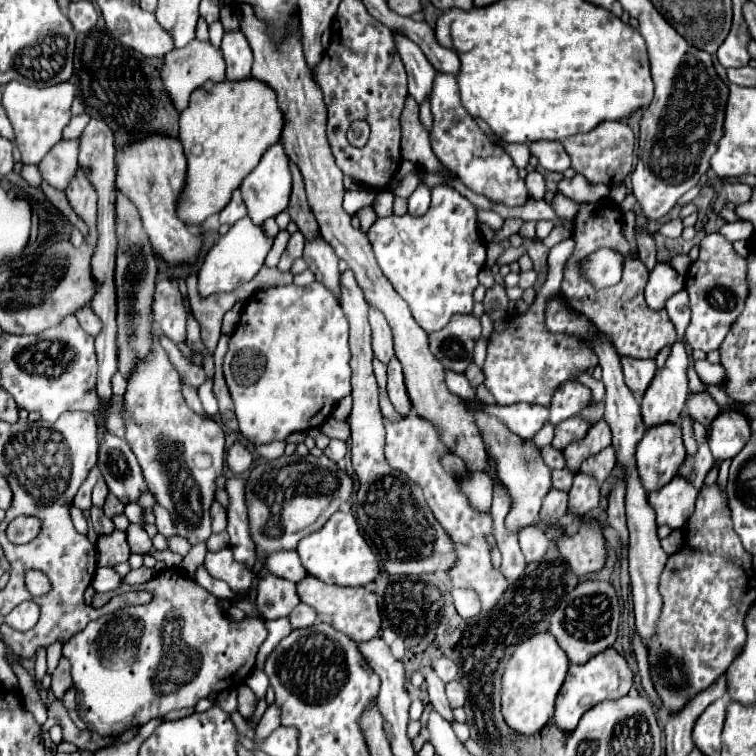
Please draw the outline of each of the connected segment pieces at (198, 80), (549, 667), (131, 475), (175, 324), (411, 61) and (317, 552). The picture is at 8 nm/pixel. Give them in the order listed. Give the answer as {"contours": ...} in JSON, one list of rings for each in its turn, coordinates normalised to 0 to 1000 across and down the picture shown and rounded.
{"contours":[[[[257,52],[243,65],[233,65],[217,75],[212,99],[214,99],[214,110],[220,115],[220,123],[225,126],[225,134],[230,136],[230,142],[238,142],[235,147],[243,147],[251,136],[254,120],[267,115],[267,110],[272,110],[272,107],[294,107],[296,94],[299,94],[299,86],[296,86],[294,70],[288,65],[283,65],[278,57],[267,57],[267,54]]],[[[725,835],[709,837],[683,856],[664,893],[664,948],[677,967],[706,972],[730,954],[733,925],[743,909],[751,880],[751,869]]],[[[146,573],[140,575],[135,591],[130,594],[130,618],[135,618],[135,634],[143,647],[161,665],[175,665],[193,647],[188,620],[164,581]]],[[[212,369],[206,374],[201,409],[204,409],[206,433],[217,443],[222,443],[233,454],[246,451],[246,427],[251,409],[246,409],[243,390],[225,369]]],[[[521,46],[526,70],[537,86],[540,97],[540,123],[553,134],[561,136],[571,126],[571,104],[577,99],[577,91],[569,86],[558,65],[542,54],[534,46]]],[[[444,676],[439,681],[439,687],[434,687],[429,692],[429,697],[423,697],[421,702],[415,702],[415,708],[407,708],[405,713],[399,713],[399,718],[394,718],[392,731],[399,742],[399,750],[415,761],[423,769],[431,771],[442,771],[450,776],[476,776],[476,774],[487,774],[489,769],[495,769],[500,763],[500,739],[495,737],[492,726],[487,724],[487,718],[481,716],[471,684],[466,679],[452,679]]]]}

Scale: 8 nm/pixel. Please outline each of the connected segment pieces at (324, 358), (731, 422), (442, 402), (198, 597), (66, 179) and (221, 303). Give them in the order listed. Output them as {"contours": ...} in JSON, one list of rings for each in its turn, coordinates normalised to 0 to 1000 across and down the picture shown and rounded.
{"contours":[[[[421,372],[405,380],[386,374],[336,388],[325,398],[317,430],[302,451],[294,491],[310,530],[317,570],[336,589],[376,583],[384,573],[418,567],[434,554],[442,536],[466,517],[460,427],[447,396]]],[[[955,544],[934,565],[934,570],[937,570],[937,589],[947,610],[958,610],[976,602],[995,575],[989,552],[974,544]]],[[[325,7],[315,9],[312,17],[317,28],[317,38],[328,52],[328,60],[336,70],[336,86],[333,86],[333,102],[352,110],[365,120],[368,142],[376,152],[376,171],[370,179],[370,189],[384,208],[397,221],[397,229],[402,234],[407,271],[421,292],[426,313],[442,327],[444,337],[460,348],[460,353],[468,358],[474,377],[481,385],[484,398],[503,409],[521,443],[521,464],[524,472],[532,480],[534,488],[534,507],[540,517],[540,528],[545,536],[545,544],[569,557],[577,560],[582,581],[590,586],[590,594],[616,612],[619,623],[638,623],[651,631],[651,636],[659,636],[653,620],[646,612],[646,599],[640,594],[640,583],[632,573],[632,565],[627,560],[627,549],[619,544],[619,538],[611,533],[606,522],[598,522],[590,515],[587,507],[587,485],[574,475],[574,470],[566,462],[566,443],[548,427],[548,419],[542,417],[542,409],[537,401],[526,393],[521,380],[516,380],[516,372],[511,364],[505,364],[505,356],[500,348],[495,348],[495,332],[489,332],[489,319],[484,316],[484,308],[466,300],[466,287],[452,274],[455,261],[455,245],[452,234],[455,229],[442,216],[442,205],[437,200],[434,184],[431,184],[431,139],[426,134],[426,120],[418,112],[418,107],[410,102],[407,86],[402,81],[399,57],[397,49],[381,49],[370,62],[365,62],[357,54],[357,33],[344,28],[336,15]]],[[[235,753],[209,758],[201,769],[188,774],[188,782],[204,784],[204,792],[196,800],[164,803],[119,821],[114,832],[101,837],[82,856],[82,866],[95,877],[106,948],[114,954],[119,967],[132,972],[159,972],[172,962],[196,956],[198,951],[214,948],[230,938],[257,935],[275,917],[320,906],[328,890],[333,890],[339,864],[354,840],[344,819],[325,816],[317,824],[304,821],[288,803],[288,792],[270,776],[246,766]]],[[[82,184],[74,189],[50,221],[61,242],[79,253],[87,253],[103,226],[103,184]]],[[[251,364],[246,369],[246,380],[249,380],[254,411],[257,411],[262,427],[267,433],[267,454],[270,454],[272,464],[280,467],[286,462],[288,448],[291,448],[294,419],[315,398],[315,385],[307,385],[307,388],[299,388],[299,390],[283,390],[283,393],[275,393],[275,396],[265,396],[265,390],[259,385],[259,366],[257,364]]]]}

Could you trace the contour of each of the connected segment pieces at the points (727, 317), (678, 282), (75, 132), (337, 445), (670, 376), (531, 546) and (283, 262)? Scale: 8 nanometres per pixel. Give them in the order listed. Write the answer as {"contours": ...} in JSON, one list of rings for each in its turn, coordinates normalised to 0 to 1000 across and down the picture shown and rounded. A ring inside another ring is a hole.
{"contours":[[[[939,308],[926,321],[926,340],[913,351],[907,361],[907,388],[913,393],[913,430],[907,435],[907,451],[915,462],[939,467],[950,462],[966,438],[971,422],[981,414],[987,390],[992,388],[987,372],[987,340],[979,340],[968,321],[952,308]]],[[[868,348],[860,358],[854,377],[854,401],[873,411],[881,403],[881,396],[905,380],[905,364],[894,361],[884,348]]],[[[114,149],[95,155],[90,165],[83,171],[82,180],[106,180],[118,160],[119,153]]],[[[439,581],[437,583],[437,589],[429,594],[429,602],[434,604],[434,607],[442,607],[444,612],[450,612],[452,607],[455,607],[455,602],[458,602],[458,586],[455,583],[447,583],[447,581]]],[[[894,451],[889,456],[889,467],[878,488],[870,491],[870,496],[862,501],[860,512],[852,520],[849,554],[854,565],[897,557],[905,533],[913,522],[910,499],[907,499],[910,480],[913,475],[907,459],[899,451]]],[[[693,697],[685,705],[685,710],[688,710],[688,726],[690,726],[693,737],[696,737],[696,745],[714,742],[722,734],[728,716],[725,716],[725,710],[714,700]]],[[[392,306],[392,308],[384,311],[381,327],[378,327],[378,332],[373,335],[373,340],[370,340],[368,356],[370,356],[370,358],[384,358],[386,348],[389,348],[394,340],[399,340],[399,329],[402,329],[402,311],[399,311],[399,306]]]]}

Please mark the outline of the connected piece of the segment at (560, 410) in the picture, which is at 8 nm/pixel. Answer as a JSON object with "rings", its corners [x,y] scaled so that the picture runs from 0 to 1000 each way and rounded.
{"rings":[[[751,504],[746,507],[728,533],[728,560],[735,562],[757,549],[765,549],[772,538],[778,538],[783,530],[783,517],[770,509],[767,504]]]}

